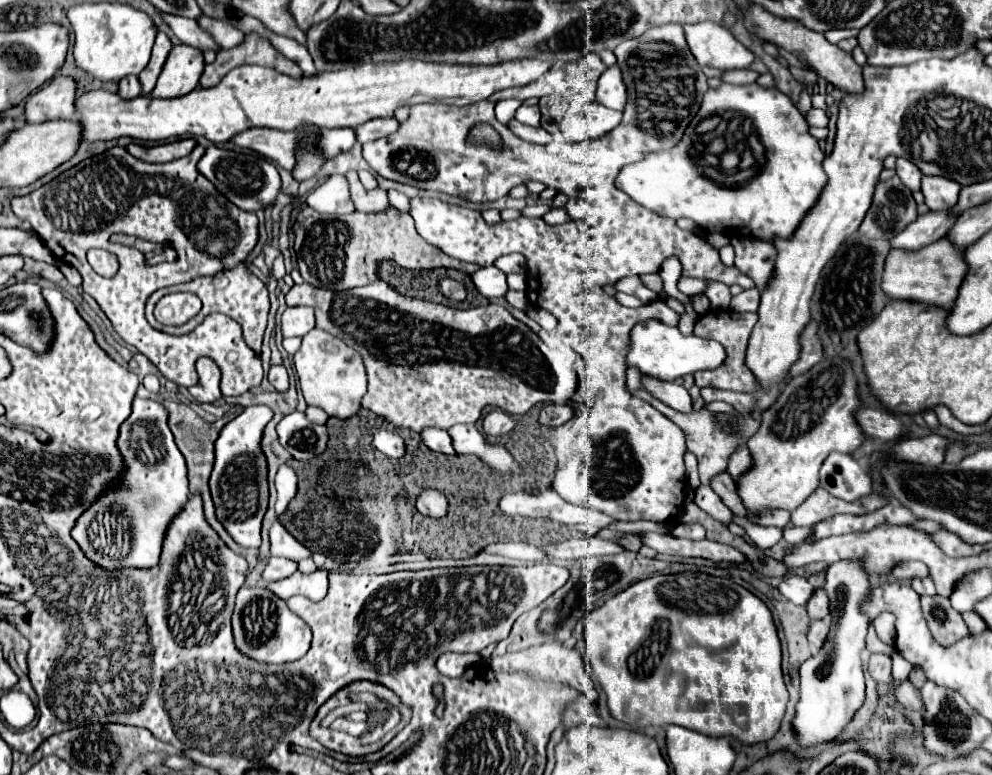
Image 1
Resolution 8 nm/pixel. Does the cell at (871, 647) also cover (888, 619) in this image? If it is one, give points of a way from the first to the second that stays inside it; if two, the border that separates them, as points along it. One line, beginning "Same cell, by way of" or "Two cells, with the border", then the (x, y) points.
Two cells, with the border (871, 624), (874, 626), (877, 636), (886, 645), (894, 647)

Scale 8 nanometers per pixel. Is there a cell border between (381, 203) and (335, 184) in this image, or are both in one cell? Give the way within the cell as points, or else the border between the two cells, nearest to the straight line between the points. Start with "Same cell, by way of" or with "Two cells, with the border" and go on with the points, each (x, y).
Two cells, with the border (350, 189), (351, 198), (354, 202), (355, 210)

